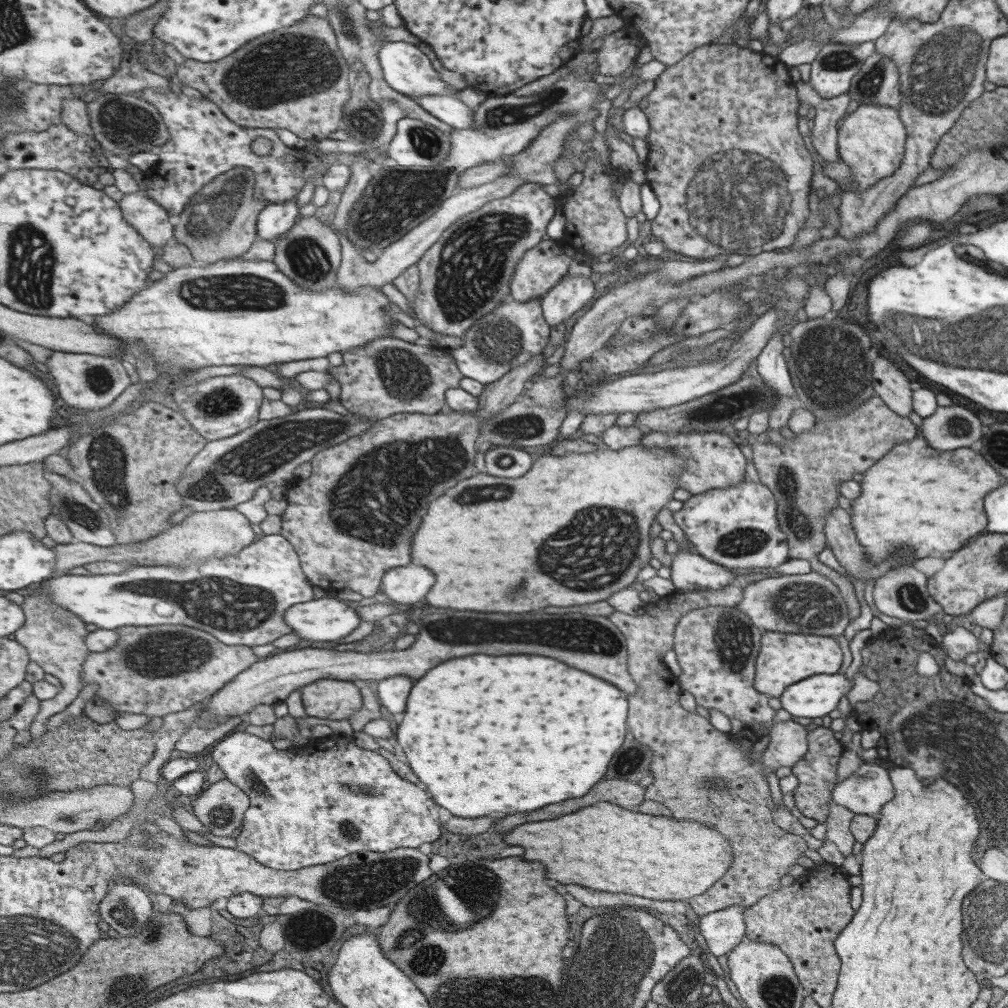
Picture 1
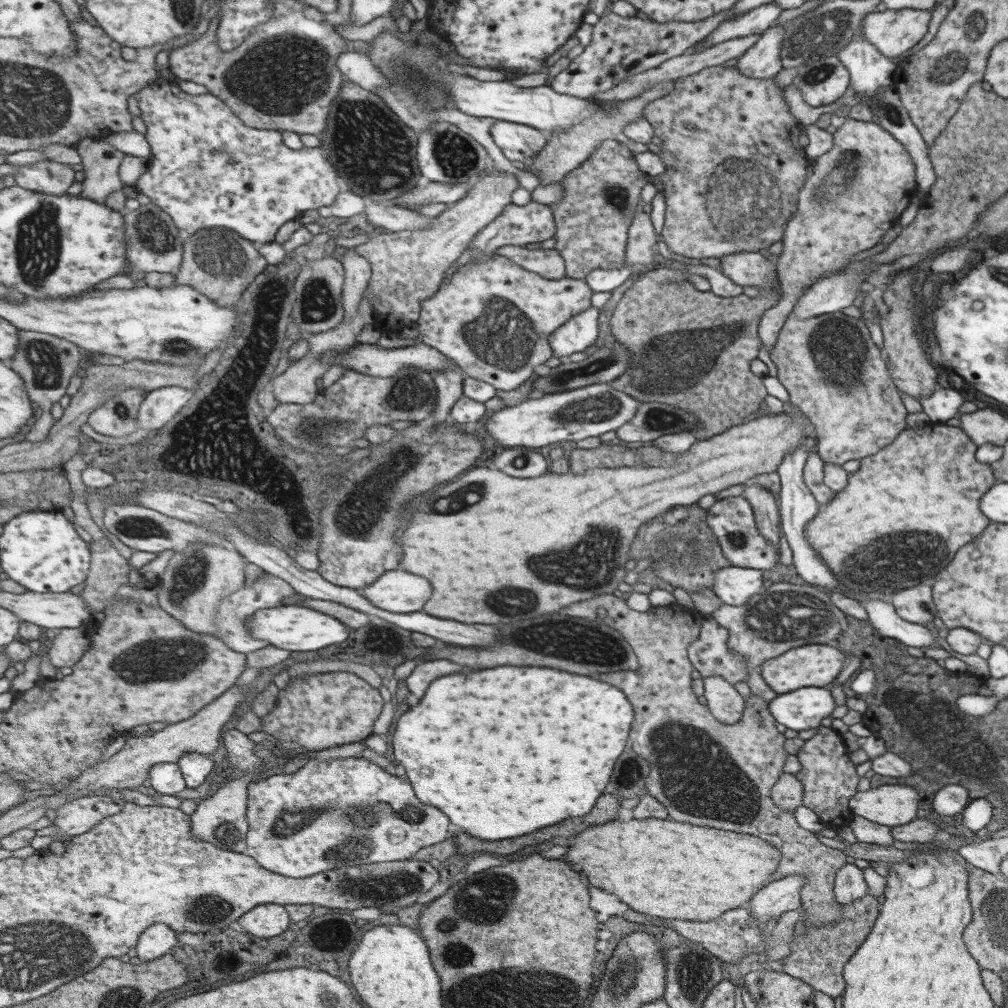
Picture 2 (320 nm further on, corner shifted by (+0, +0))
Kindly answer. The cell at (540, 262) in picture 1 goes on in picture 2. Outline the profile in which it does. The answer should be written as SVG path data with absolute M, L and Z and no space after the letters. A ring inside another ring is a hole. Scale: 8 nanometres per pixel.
M507 246L499 248L495 254L507 257L529 272L539 273L539 276L547 279L559 280L565 276L564 260L555 248L527 250L525 247Z

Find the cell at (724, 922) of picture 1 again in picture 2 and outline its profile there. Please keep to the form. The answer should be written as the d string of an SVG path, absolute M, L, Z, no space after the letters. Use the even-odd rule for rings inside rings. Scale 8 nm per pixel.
M802 875L771 880L750 898L746 908L755 922L762 926L769 918L777 919L783 912L800 908L800 888L803 884Z

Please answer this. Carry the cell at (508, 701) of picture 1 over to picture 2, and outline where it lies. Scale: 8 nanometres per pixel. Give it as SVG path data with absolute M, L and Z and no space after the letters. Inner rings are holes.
M497 666L497 668L489 668L489 670L481 670L481 672L471 672L465 676L453 674L453 676L443 676L439 680L435 680L435 684L431 684L431 688L427 688L427 692L423 694L419 704L409 708L395 722L392 752L395 756L394 760L403 766L407 780L411 780L411 784L415 784L415 796L419 796L419 800L423 800L423 804L429 804L429 806L439 808L441 812L447 812L447 816L451 816L451 824L459 826L461 830L467 830L475 838L503 840L503 838L513 838L513 836L533 832L543 826L557 824L571 816L587 814L591 810L591 806L595 804L597 796L603 792L605 784L609 782L613 762L625 748L631 720L633 720L633 712L631 712L629 702L625 700L625 696L619 690L611 688L609 684L601 684L587 676L575 676L575 674L567 674L567 672L559 672L559 670L551 670L551 668Z

